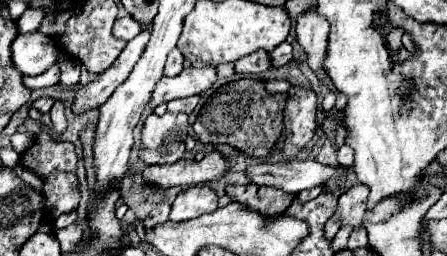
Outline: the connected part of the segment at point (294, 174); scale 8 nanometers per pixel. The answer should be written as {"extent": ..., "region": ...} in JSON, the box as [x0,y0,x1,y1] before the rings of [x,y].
{"extent":[245,160,345,194],"region":[[[289,160],[277,164],[255,164],[247,166],[245,176],[251,184],[257,186],[273,186],[289,194],[299,194],[305,188],[313,188],[319,184],[327,184],[329,180],[339,180],[345,176],[345,168],[331,168],[323,166],[317,160]]]}

